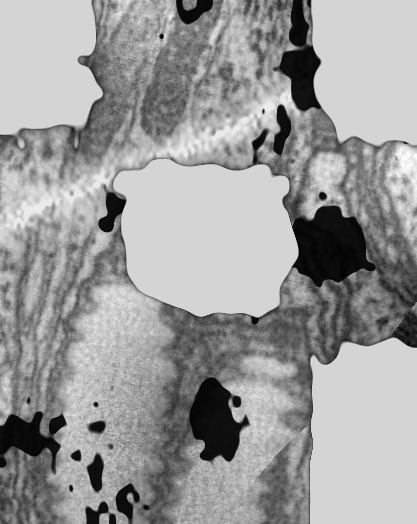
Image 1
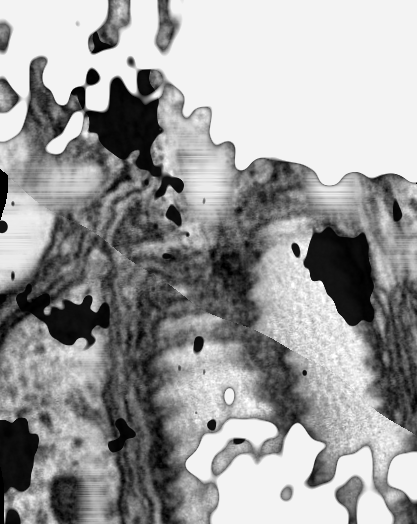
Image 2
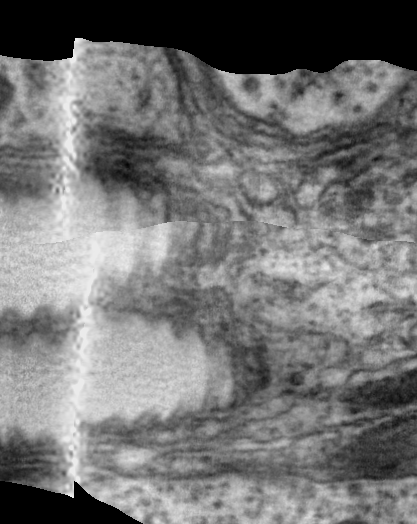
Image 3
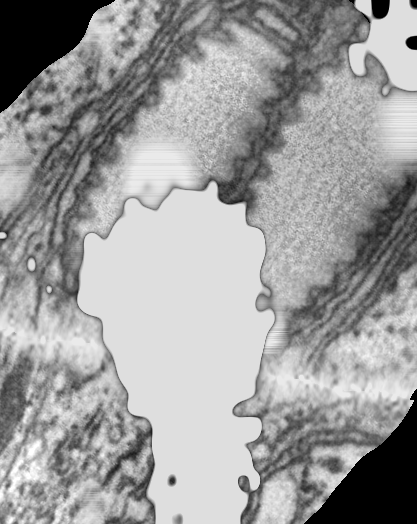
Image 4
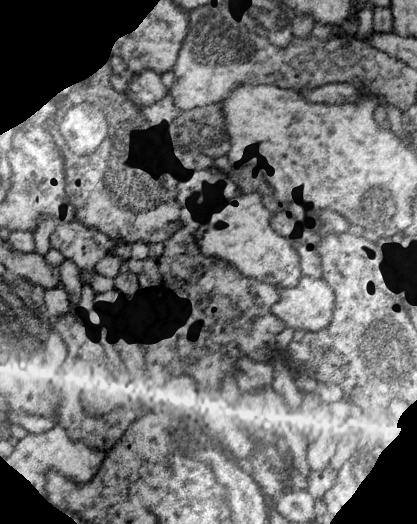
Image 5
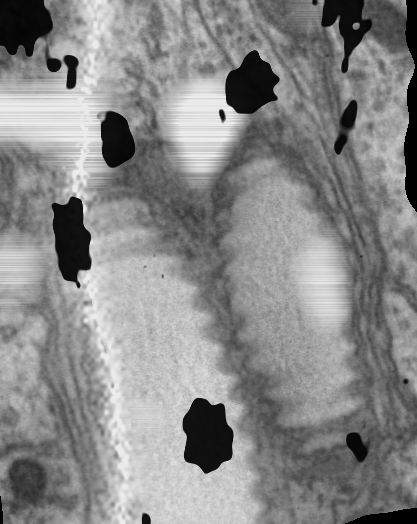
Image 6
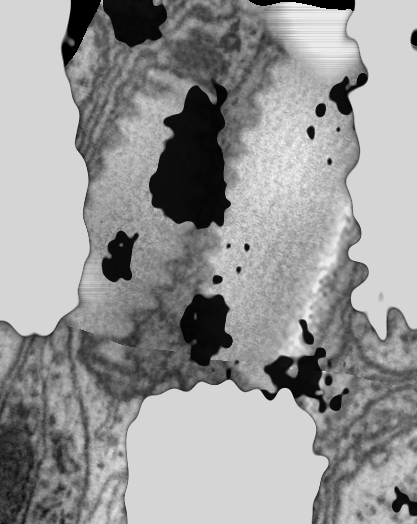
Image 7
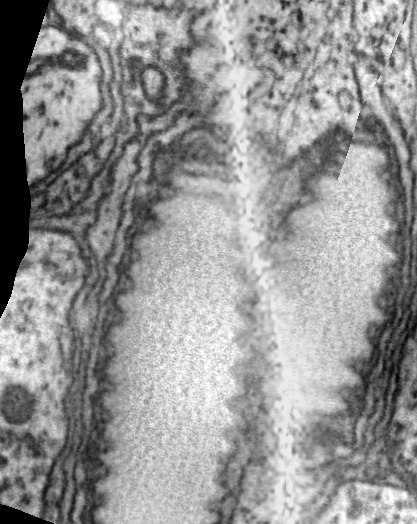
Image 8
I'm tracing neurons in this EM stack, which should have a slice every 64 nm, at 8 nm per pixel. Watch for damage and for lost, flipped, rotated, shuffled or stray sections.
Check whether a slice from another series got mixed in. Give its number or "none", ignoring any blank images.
5

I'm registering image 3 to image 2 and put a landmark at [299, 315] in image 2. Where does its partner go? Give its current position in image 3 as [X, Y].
[106, 361]

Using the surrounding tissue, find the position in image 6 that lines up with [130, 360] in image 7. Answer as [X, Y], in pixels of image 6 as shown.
[238, 147]

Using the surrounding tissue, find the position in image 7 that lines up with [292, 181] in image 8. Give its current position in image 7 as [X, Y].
[166, 373]

